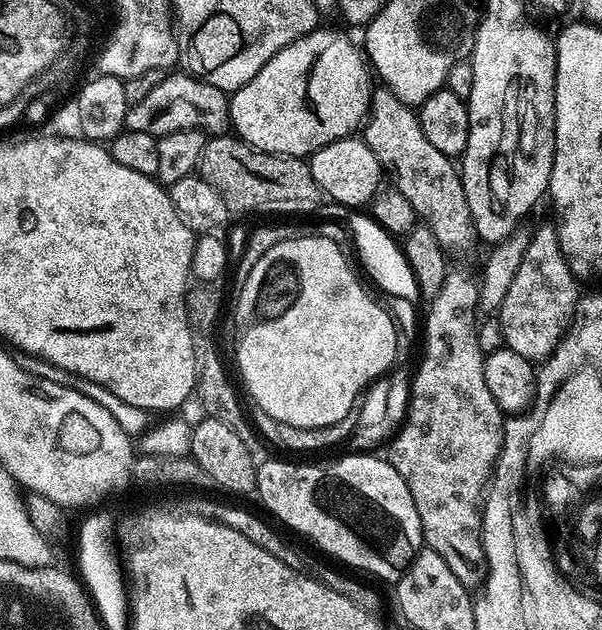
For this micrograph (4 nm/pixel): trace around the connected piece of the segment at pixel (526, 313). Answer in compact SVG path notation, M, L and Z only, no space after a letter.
M549 223L534 229L530 234L527 249L521 259L521 264L513 279L513 282L505 296L505 300L499 307L497 318L501 325L501 336L504 346L512 349L521 357L527 357L529 362L539 363L553 354L561 339L564 338L565 324L576 314L576 303L580 299L580 290L577 291L577 279L563 257L562 247L559 243L556 224Z

